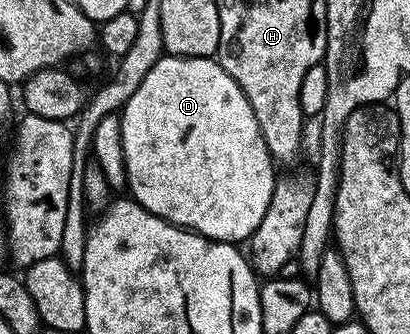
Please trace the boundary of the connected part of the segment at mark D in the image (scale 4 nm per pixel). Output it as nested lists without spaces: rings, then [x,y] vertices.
[[[161,56],[151,67],[151,71],[147,72],[146,78],[136,88],[135,93],[127,99],[119,116],[123,135],[123,155],[125,156],[125,183],[128,196],[132,200],[139,202],[147,211],[151,211],[151,215],[169,221],[173,225],[179,225],[183,229],[191,229],[200,237],[210,237],[213,241],[230,243],[242,243],[241,241],[245,243],[250,240],[271,203],[275,182],[275,174],[273,175],[275,162],[259,131],[259,123],[255,119],[255,111],[251,111],[251,103],[247,99],[247,95],[243,95],[239,83],[235,83],[235,79],[231,79],[231,75],[227,75],[227,71],[223,71],[220,61],[213,57]]]

